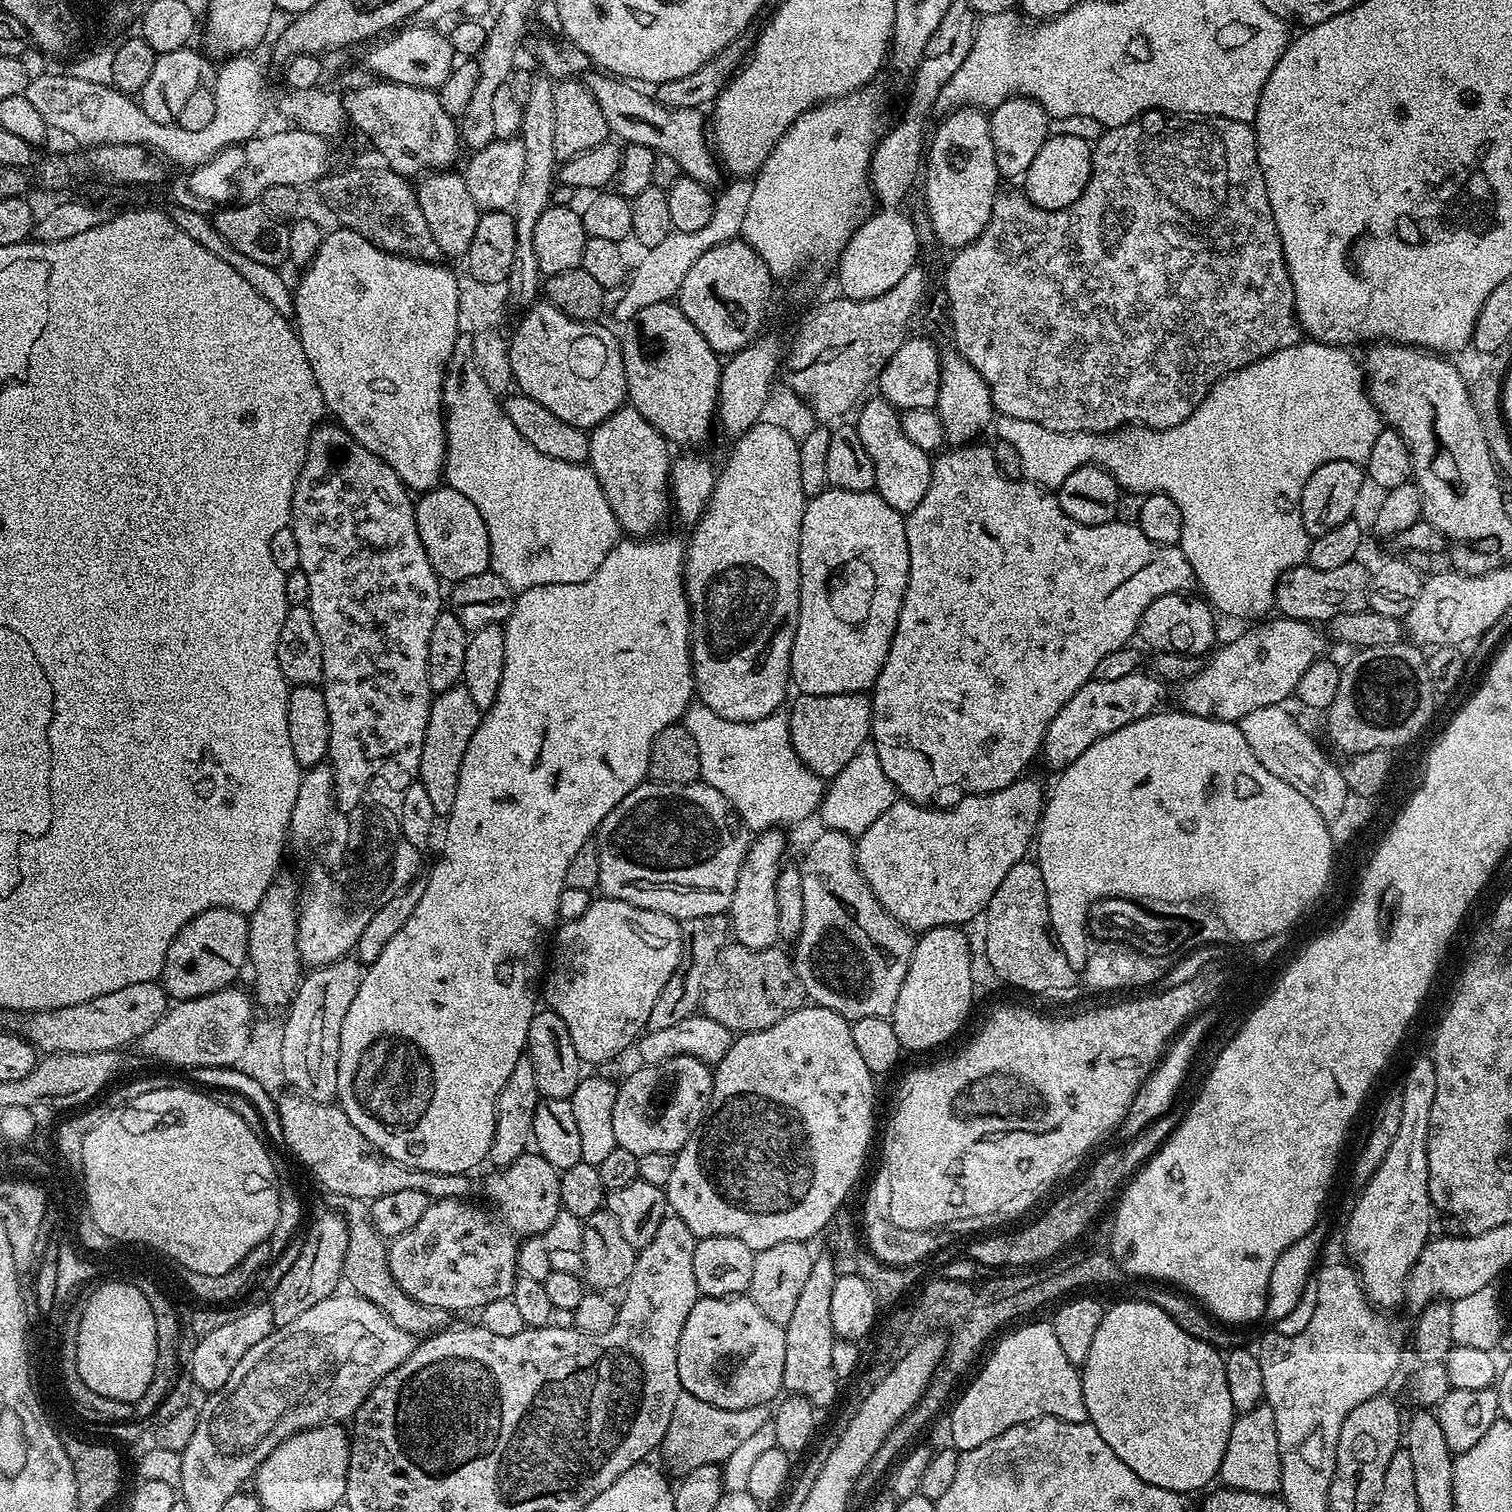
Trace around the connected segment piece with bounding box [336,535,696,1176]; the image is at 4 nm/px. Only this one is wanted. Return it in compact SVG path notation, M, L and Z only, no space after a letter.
M657 535L655 538L622 538L614 546L614 550L610 550L610 554L606 554L606 562L602 562L602 566L598 566L596 573L588 580L577 584L534 586L523 589L515 597L512 612L502 625L506 638L506 662L502 666L502 682L498 684L498 698L494 698L494 702L481 715L478 730L474 730L474 738L470 738L470 746L466 746L466 758L462 758L462 770L458 774L458 794L454 794L454 806L446 817L448 833L444 836L445 848L441 850L440 857L437 858L436 865L432 868L432 873L427 873L428 885L422 898L418 898L418 906L414 906L414 914L410 914L410 918L406 918L406 926L402 926L402 930L398 930L398 934L394 934L394 938L390 938L390 942L386 942L386 950L382 950L382 954L378 954L378 958L373 964L367 965L362 982L358 986L358 994L354 994L354 1002L350 1002L350 1010L346 1010L346 1018L342 1022L340 1057L338 1058L338 1090L336 1094L340 1109L346 1114L346 1118L350 1118L350 1122L354 1122L354 1126L358 1126L358 1130L383 1156L389 1156L402 1162L407 1168L459 1176L471 1173L471 1168L476 1168L480 1163L485 1163L488 1160L490 1142L494 1138L498 1094L502 1090L502 1086L506 1086L506 1078L510 1078L510 1070L514 1070L516 1063L525 1055L528 1047L530 1022L538 1011L538 1005L536 1005L536 1000L538 1004L538 984L537 981L535 984L532 979L536 975L538 975L537 977L541 975L542 961L546 956L546 941L553 935L558 924L558 894L562 894L562 890L566 887L564 882L566 866L570 866L570 858L574 858L574 854L578 854L578 850L582 850L582 846L589 843L600 831L600 823L606 818L606 814L610 814L610 810L614 810L614 806L618 806L618 802L622 802L622 798L626 798L626 794L630 794L630 790L645 783L650 762L650 746L654 746L654 738L668 725L681 723L684 719L684 711L688 709L689 704L693 703L696 696L696 683L692 673L692 615L688 609L688 595L684 589L686 544L676 536L659 536Z

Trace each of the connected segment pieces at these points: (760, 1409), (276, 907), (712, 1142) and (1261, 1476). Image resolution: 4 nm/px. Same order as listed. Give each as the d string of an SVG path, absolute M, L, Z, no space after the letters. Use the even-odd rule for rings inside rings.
M682 1392L674 1404L674 1413L671 1414L670 1425L663 1436L660 1450L678 1474L706 1464L722 1464L745 1439L751 1437L762 1425L769 1423L769 1420L770 1412L765 1405L742 1410L723 1410Z
M280 870L276 873L270 882L270 886L266 886L266 890L262 894L262 900L258 902L258 906L248 916L248 962L247 967L252 968L252 984L256 987L254 991L254 1000L257 1005L260 1004L270 1011L276 1012L287 1009L292 999L296 997L296 992L300 989L300 981L302 979L302 965L300 955L296 950L296 917L298 915L298 876L286 870Z
M805 1006L794 1010L790 1014L786 1014L786 1018L782 1018L778 1022L774 1022L774 1026L770 1026L766 1030L758 1030L757 1032L745 1032L737 1035L733 1039L730 1050L726 1050L726 1054L714 1066L712 1073L712 1097L708 1103L708 1110L704 1118L703 1124L697 1128L696 1132L688 1139L684 1147L675 1153L676 1161L674 1162L674 1174L670 1174L670 1182L667 1186L668 1207L678 1218L682 1218L682 1222L686 1222L686 1226L690 1226L690 1230L697 1238L705 1236L729 1236L730 1238L738 1238L742 1242L746 1242L746 1246L750 1246L750 1250L754 1253L766 1250L770 1246L778 1246L778 1242L794 1242L795 1240L811 1241L811 1236L818 1237L825 1231L828 1224L835 1218L835 1212L845 1207L846 1199L852 1192L852 1187L860 1180L860 1171L864 1168L864 1159L868 1156L868 1147L872 1144L872 1131L876 1128L876 1084L873 1074L870 1070L866 1070L863 1059L858 1055L858 1050L854 1046L854 1034L852 1026L848 1019L842 1014L838 1014L829 1008L821 1008L819 1006Z
M1261 1402L1257 1408L1249 1412L1239 1413L1230 1430L1230 1442L1226 1442L1226 1454L1222 1454L1219 1483L1226 1488L1257 1492L1271 1496L1279 1493L1280 1447L1278 1446L1278 1430L1274 1426L1274 1410L1270 1410L1267 1402Z

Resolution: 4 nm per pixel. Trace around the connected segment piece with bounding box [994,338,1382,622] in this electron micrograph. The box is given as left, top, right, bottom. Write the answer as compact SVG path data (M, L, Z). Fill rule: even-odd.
M1311 338L1305 339L1294 346L1286 346L1274 354L1254 361L1253 364L1246 365L1245 368L1239 368L1237 372L1232 372L1229 376L1221 376L1220 381L1208 391L1204 401L1196 407L1194 414L1190 414L1190 418L1186 418L1181 424L1173 428L1157 430L1143 426L1125 426L1107 434L1098 432L1055 432L1054 430L1046 430L1042 426L1038 426L1038 422L1030 422L1026 418L1010 418L1009 416L997 415L994 420L994 429L996 428L997 432L995 435L1001 440L1010 442L1010 446L1014 446L1014 450L1018 450L1018 454L1022 457L1022 470L1025 477L1031 483L1038 484L1042 488L1055 490L1060 487L1062 482L1066 482L1066 478L1070 478L1070 474L1074 474L1074 470L1078 466L1098 464L1115 478L1121 489L1143 490L1142 488L1148 488L1144 490L1161 492L1170 498L1174 498L1178 510L1182 510L1182 538L1178 546L1184 551L1190 562L1198 588L1200 584L1201 590L1199 589L1199 591L1203 593L1208 603L1221 617L1223 617L1222 615L1233 616L1236 620L1252 622L1257 618L1267 617L1273 611L1276 603L1276 583L1282 578L1282 574L1307 561L1310 537L1306 526L1302 522L1300 503L1302 502L1302 490L1306 486L1310 474L1314 474L1314 470L1318 470L1318 466L1322 466L1331 460L1367 458L1380 433L1382 427L1380 412L1367 394L1364 371L1358 363L1357 357L1355 360L1348 352L1351 351L1347 347L1339 344L1320 344L1317 340Z

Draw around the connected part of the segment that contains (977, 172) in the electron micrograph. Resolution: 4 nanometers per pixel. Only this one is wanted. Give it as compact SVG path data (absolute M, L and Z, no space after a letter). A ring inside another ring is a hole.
M956 106L949 112L952 113L940 125L937 123L931 133L922 184L924 182L924 204L928 207L933 234L946 247L959 250L974 243L982 230L986 230L1002 177L994 162L988 116L981 109L971 106Z

